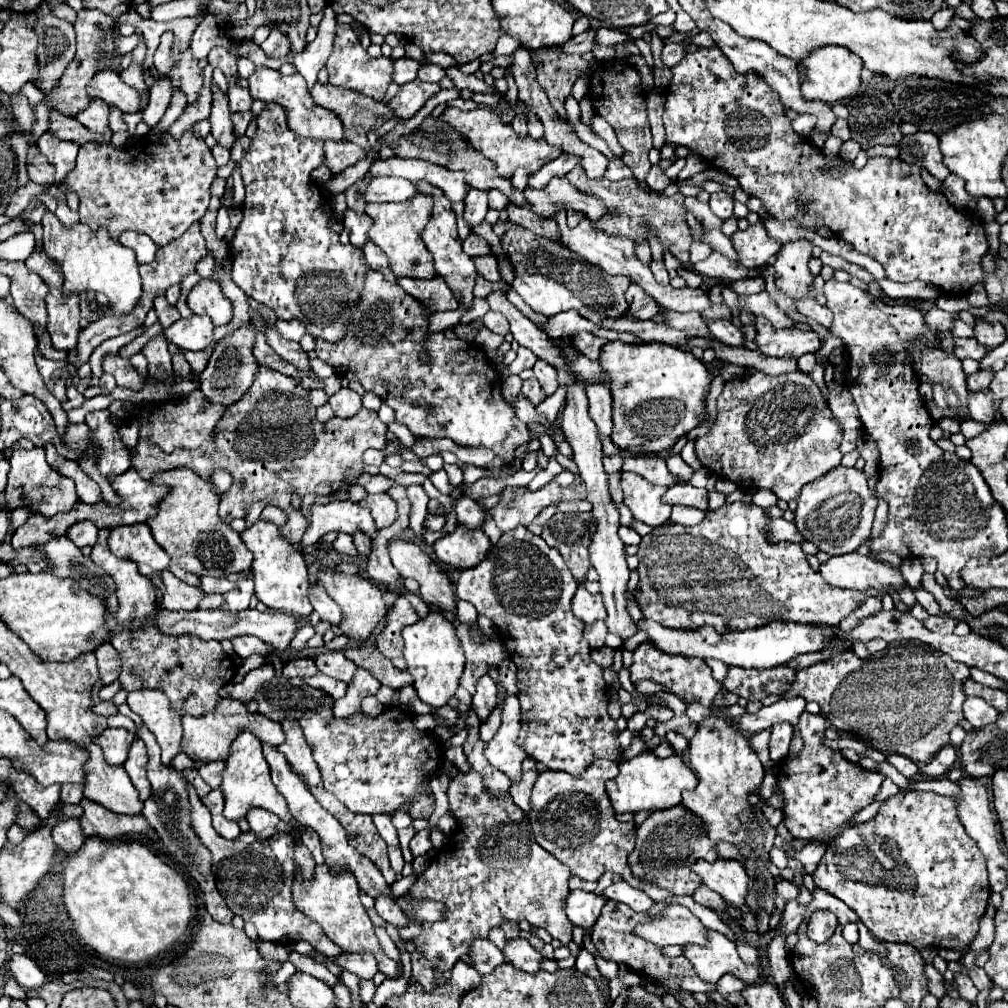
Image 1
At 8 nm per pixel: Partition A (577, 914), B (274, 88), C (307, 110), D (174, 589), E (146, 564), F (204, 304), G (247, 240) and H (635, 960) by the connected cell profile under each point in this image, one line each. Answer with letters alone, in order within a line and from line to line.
A
B C
D
E
F
G
H

